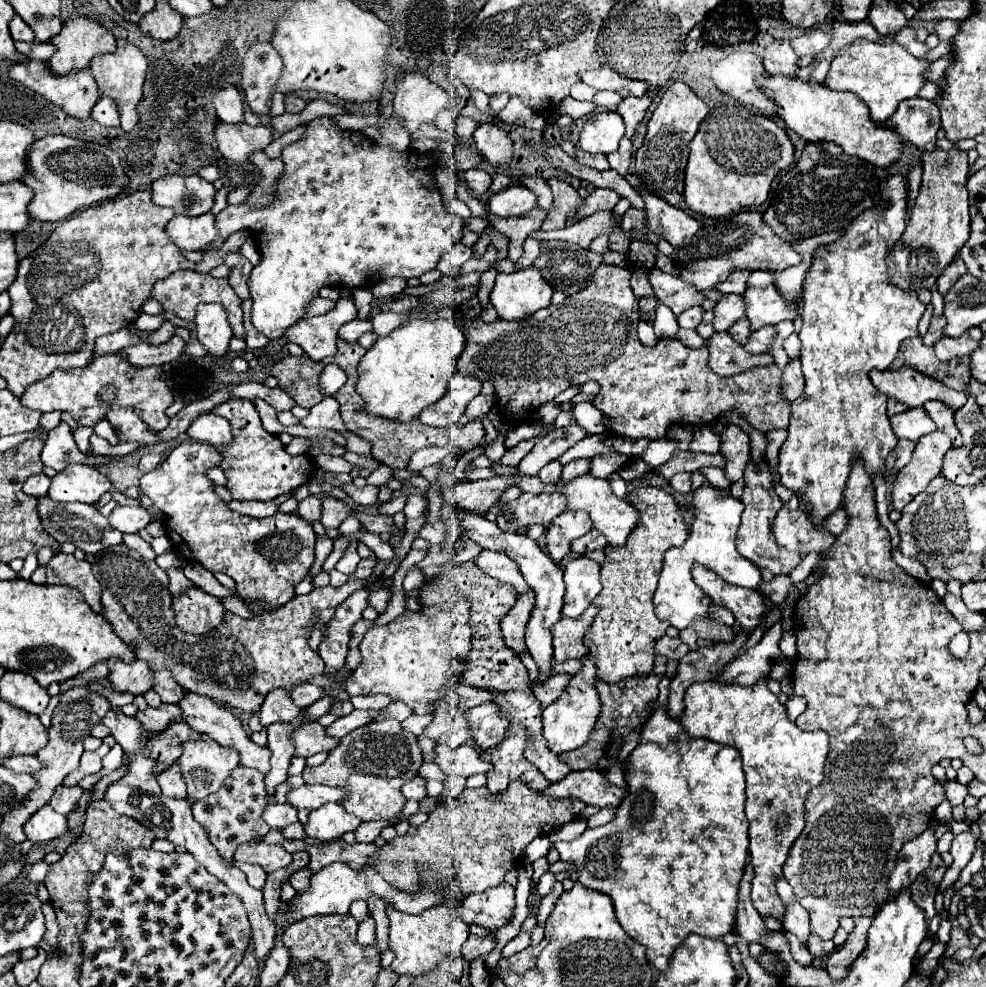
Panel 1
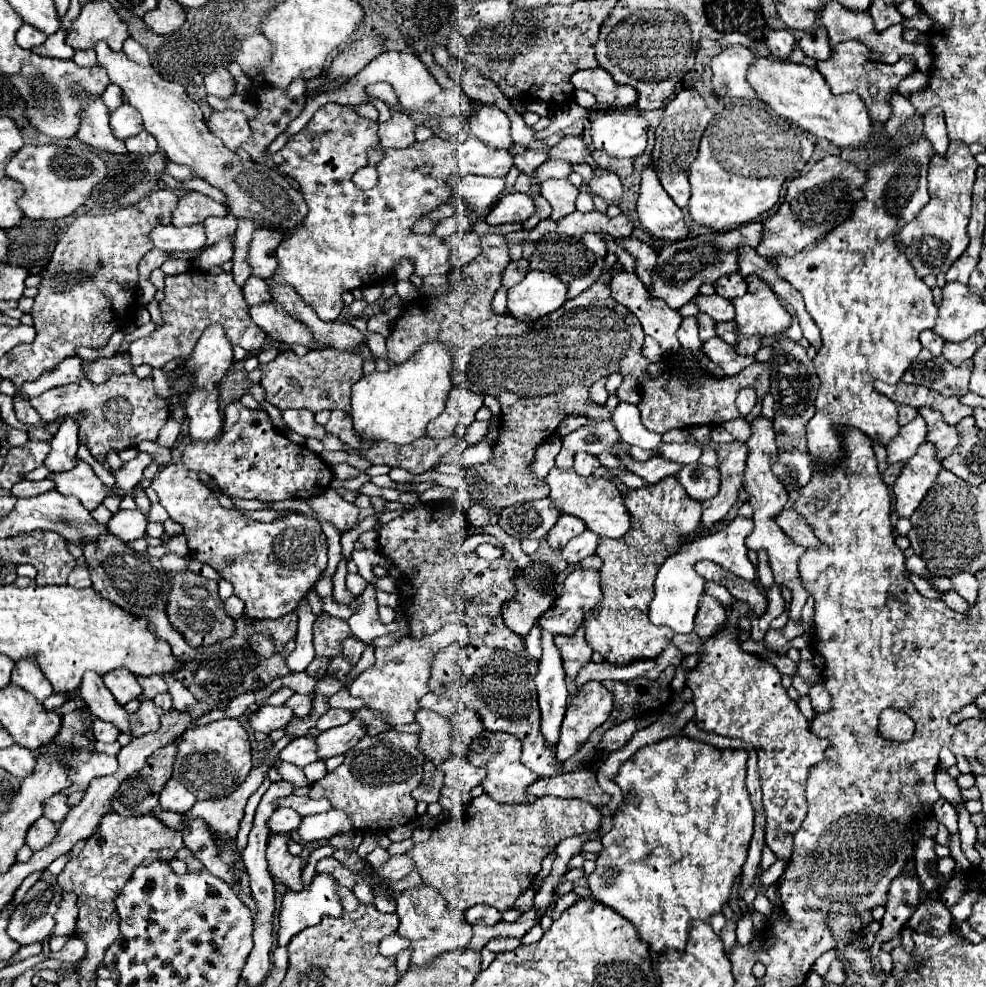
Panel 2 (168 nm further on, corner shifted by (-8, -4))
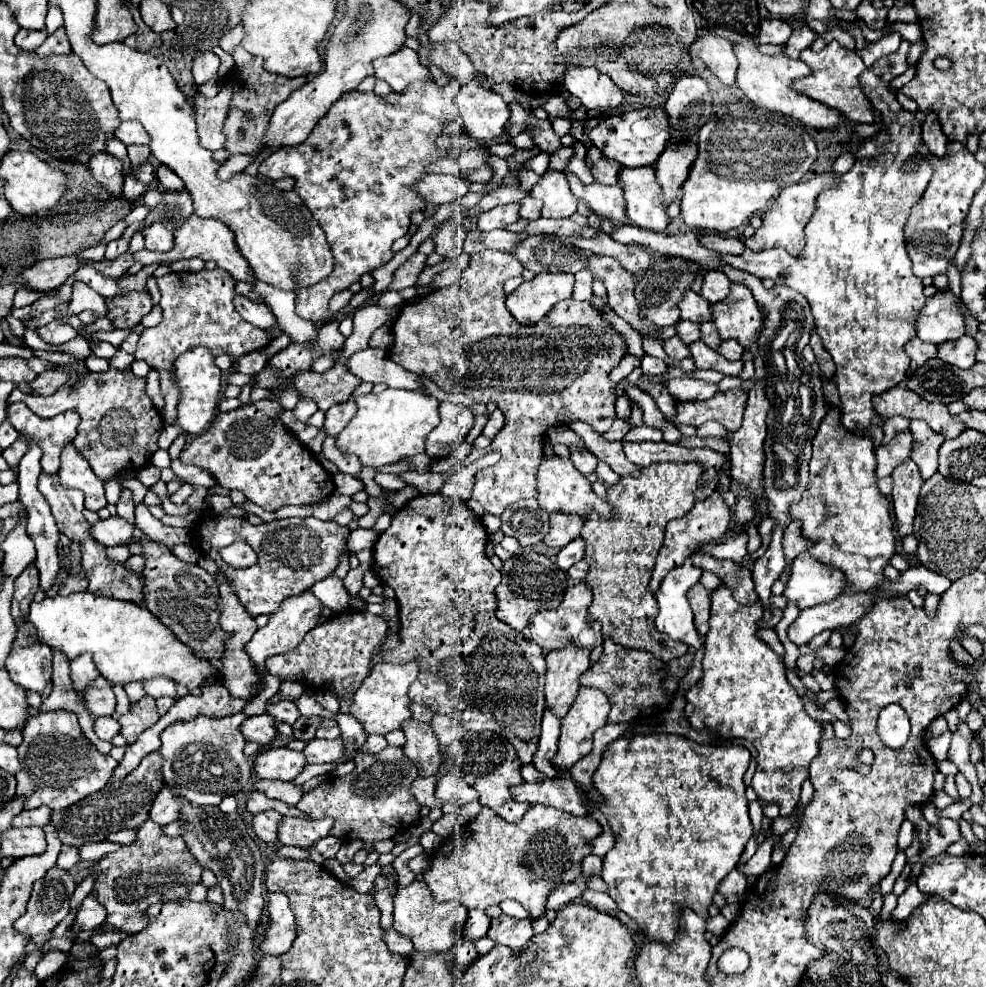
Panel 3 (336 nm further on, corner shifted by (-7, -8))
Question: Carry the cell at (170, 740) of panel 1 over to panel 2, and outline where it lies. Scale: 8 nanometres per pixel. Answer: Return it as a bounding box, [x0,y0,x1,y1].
[112,740,176,816]

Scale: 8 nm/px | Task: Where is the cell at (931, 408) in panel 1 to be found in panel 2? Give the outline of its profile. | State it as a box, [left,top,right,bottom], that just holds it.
[918,408,960,458]

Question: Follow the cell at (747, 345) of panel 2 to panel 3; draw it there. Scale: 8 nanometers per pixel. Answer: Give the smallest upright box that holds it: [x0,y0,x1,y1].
[717,340,743,360]

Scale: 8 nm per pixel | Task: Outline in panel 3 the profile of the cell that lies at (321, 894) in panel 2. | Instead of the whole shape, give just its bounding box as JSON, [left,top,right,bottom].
[259,892,297,956]

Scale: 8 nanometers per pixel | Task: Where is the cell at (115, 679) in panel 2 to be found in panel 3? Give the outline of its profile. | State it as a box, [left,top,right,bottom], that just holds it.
[77,676,115,718]

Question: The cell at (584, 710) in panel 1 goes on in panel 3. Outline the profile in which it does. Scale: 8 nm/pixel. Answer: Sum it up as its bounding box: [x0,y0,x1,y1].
[551,688,611,770]

